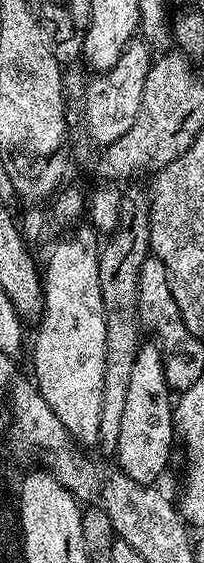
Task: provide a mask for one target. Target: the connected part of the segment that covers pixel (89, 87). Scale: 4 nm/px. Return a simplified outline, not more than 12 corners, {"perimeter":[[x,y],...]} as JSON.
{"perimeter":[[128,42],[83,90],[98,147],[131,132],[151,47]]}

